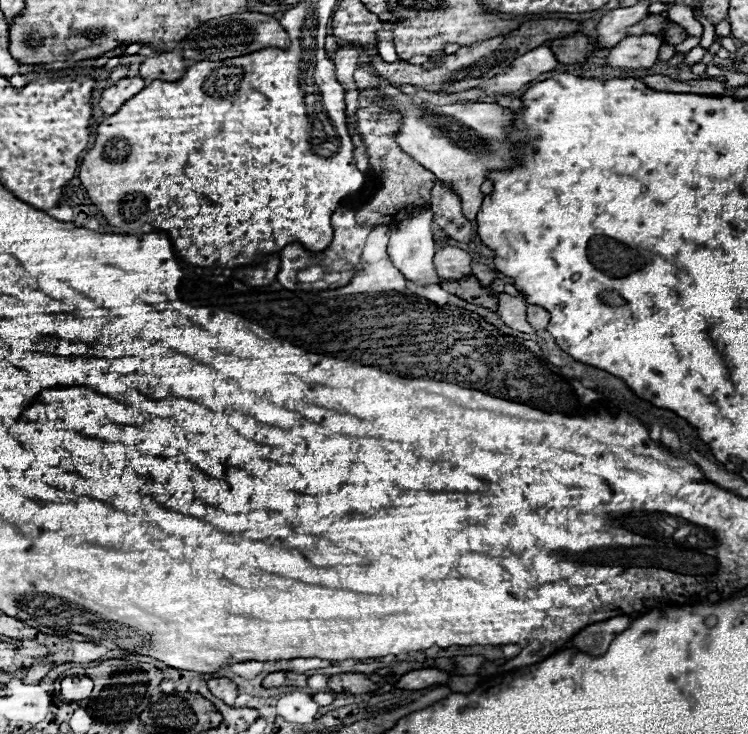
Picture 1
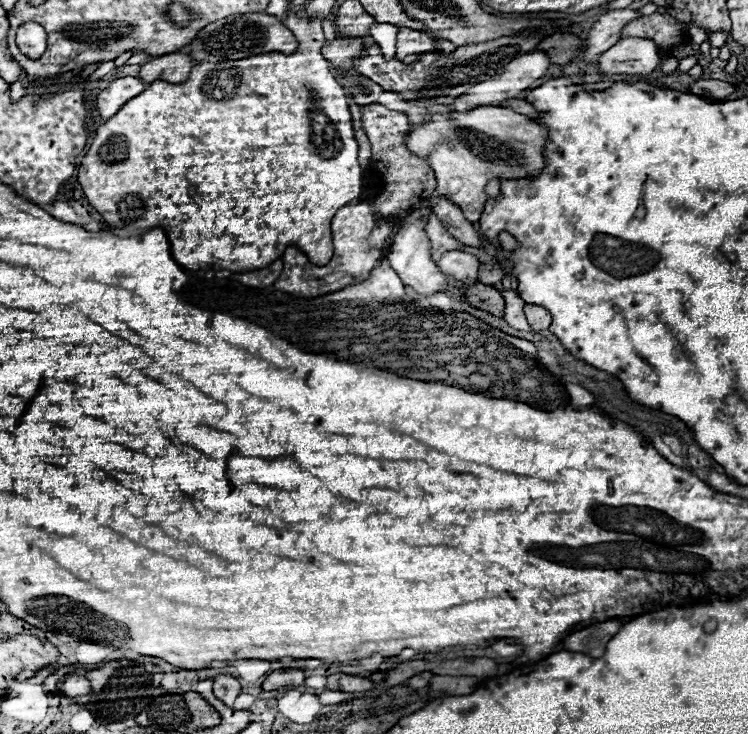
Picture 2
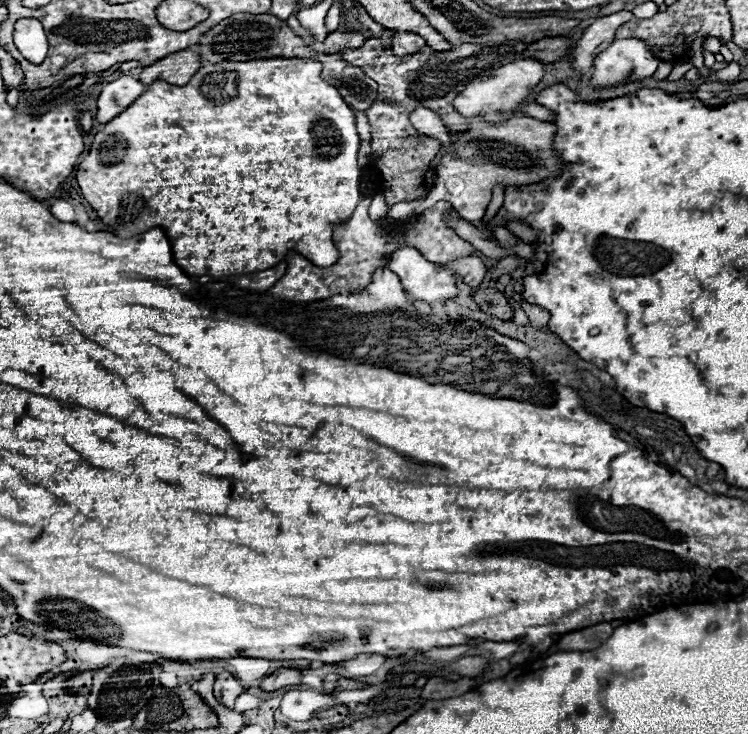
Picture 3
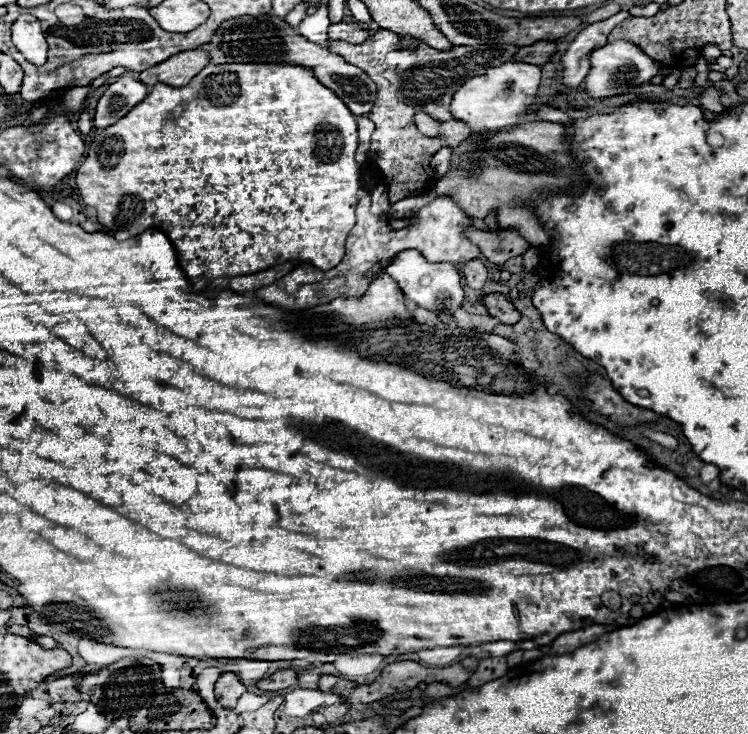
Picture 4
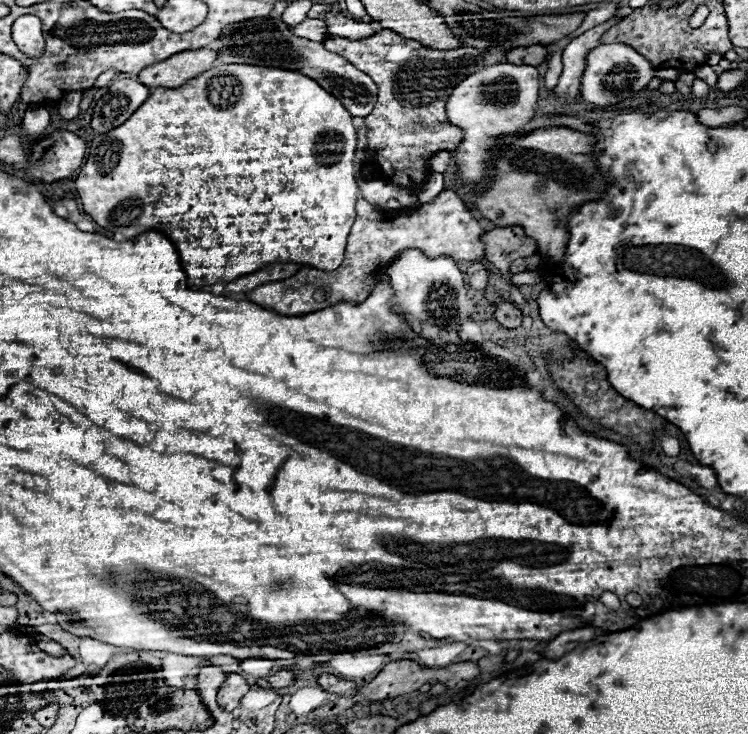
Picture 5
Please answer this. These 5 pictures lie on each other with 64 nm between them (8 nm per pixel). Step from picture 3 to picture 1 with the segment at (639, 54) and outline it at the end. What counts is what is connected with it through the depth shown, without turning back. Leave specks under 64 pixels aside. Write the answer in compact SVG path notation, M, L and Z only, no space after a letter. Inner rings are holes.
M654 34L644 36L626 36L606 56L606 66L624 68L624 70L648 70L658 60L658 48L662 38Z

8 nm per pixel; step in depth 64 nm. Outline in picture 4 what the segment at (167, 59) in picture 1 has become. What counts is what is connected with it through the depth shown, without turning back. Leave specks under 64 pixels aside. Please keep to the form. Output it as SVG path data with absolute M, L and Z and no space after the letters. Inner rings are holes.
M186 50L140 72L140 82L144 82L146 86L168 84L180 88L186 86L204 66L208 66L208 62L210 58L206 50Z

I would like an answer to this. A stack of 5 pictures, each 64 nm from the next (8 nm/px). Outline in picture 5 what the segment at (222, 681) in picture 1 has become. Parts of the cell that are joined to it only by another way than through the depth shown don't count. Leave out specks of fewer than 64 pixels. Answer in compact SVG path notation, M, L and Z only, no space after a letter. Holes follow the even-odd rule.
M228 674L226 682L218 690L218 704L224 710L232 712L248 690L250 690L250 684L246 682L246 678L242 678L240 674Z

